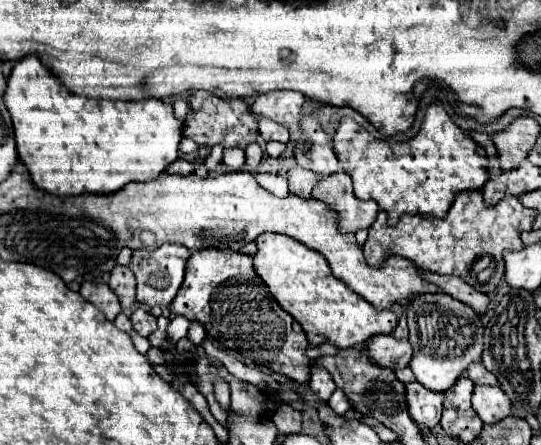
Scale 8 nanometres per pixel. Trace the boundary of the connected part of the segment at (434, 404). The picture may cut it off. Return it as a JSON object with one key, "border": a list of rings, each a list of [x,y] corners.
{"border":[[[418,382],[406,384],[408,412],[410,412],[410,418],[420,426],[432,428],[432,426],[436,426],[440,422],[444,398],[446,398],[444,394],[430,392],[430,390],[422,388],[422,384],[418,384]]]}

